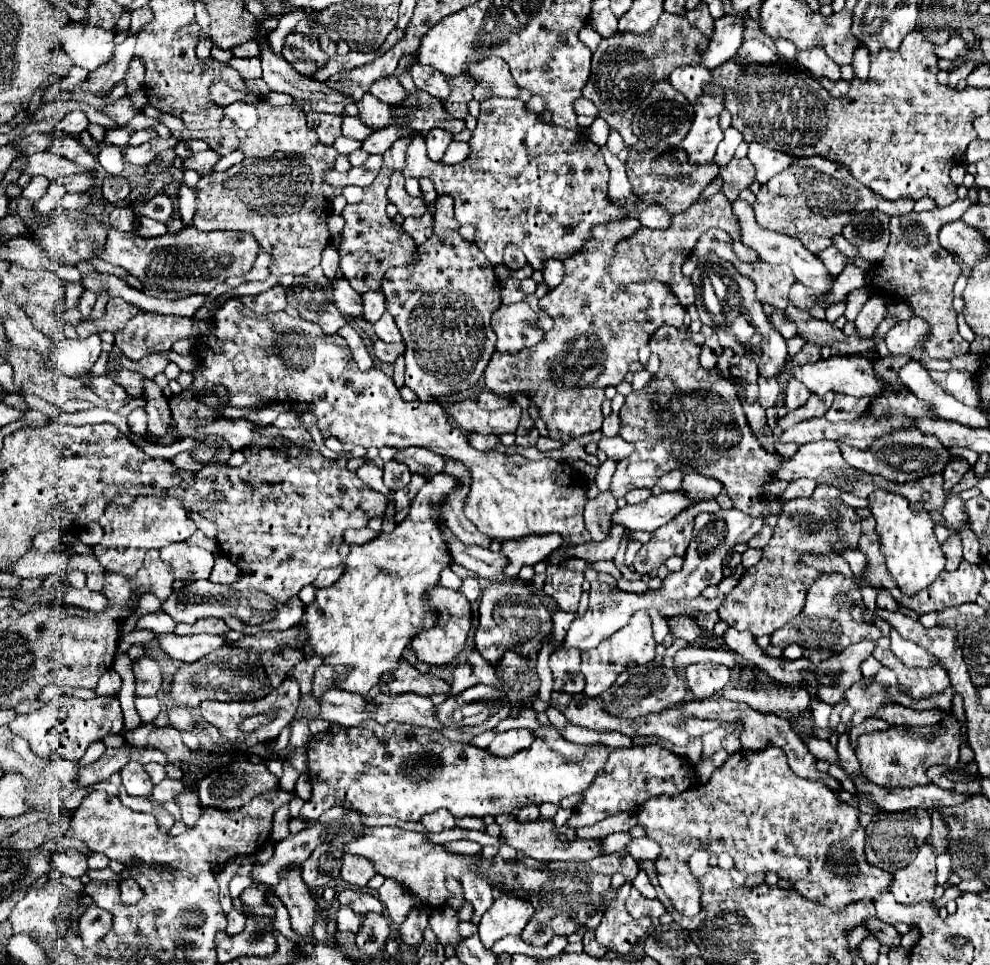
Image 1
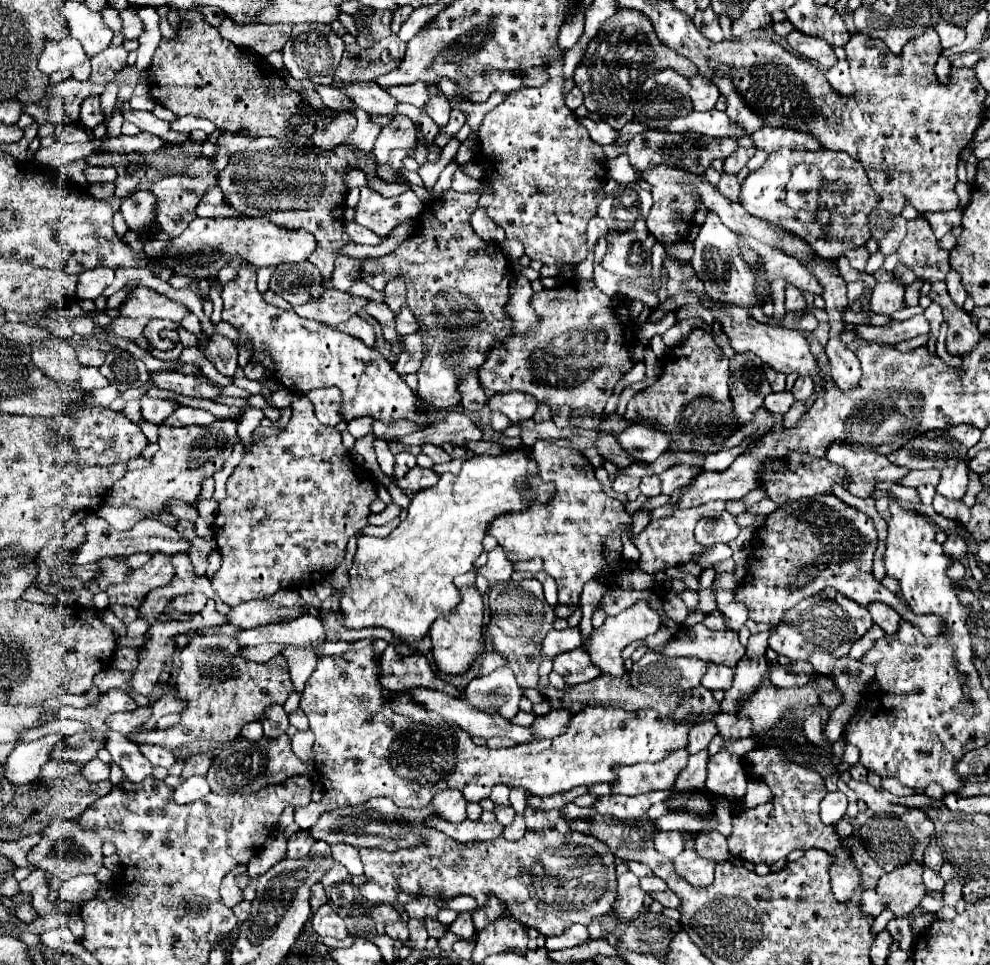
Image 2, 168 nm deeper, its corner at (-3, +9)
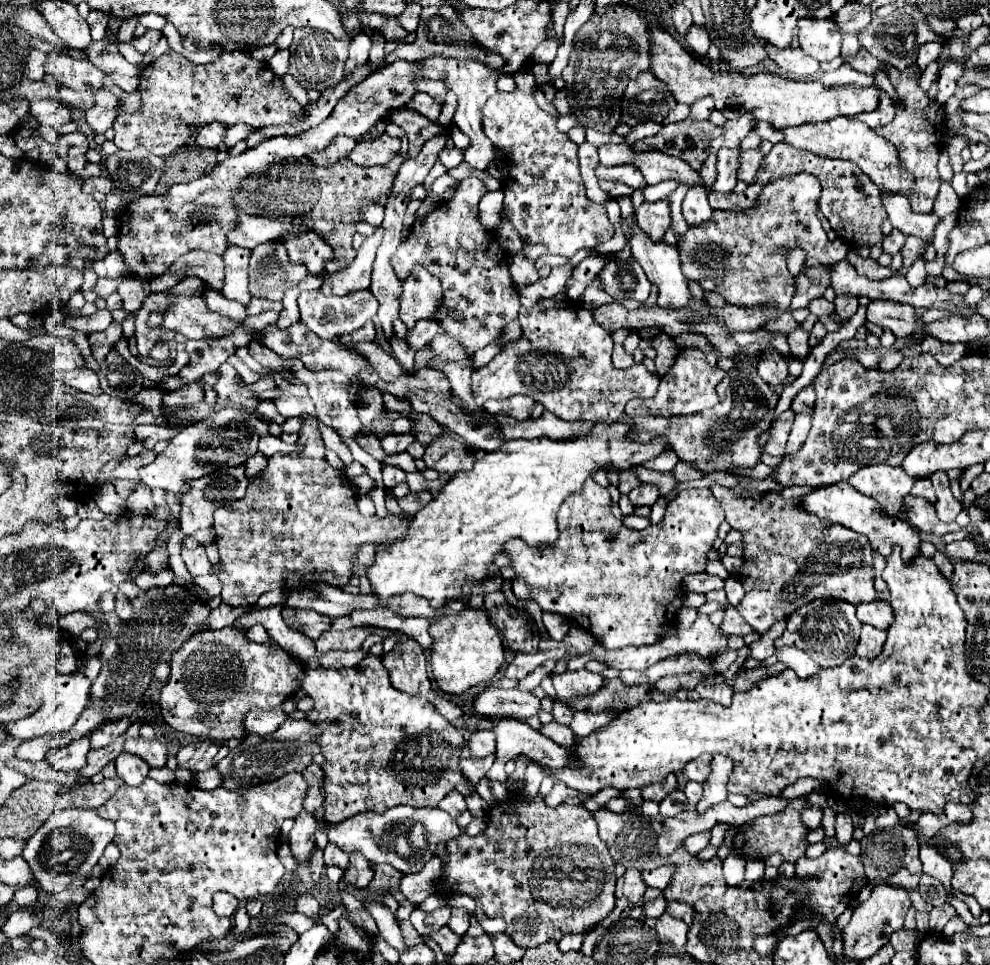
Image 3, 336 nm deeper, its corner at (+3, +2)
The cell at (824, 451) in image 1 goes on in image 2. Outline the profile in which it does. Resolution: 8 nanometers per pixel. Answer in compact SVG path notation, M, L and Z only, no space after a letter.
M842 442L830 444L830 448L826 450L826 458L828 462L838 464L850 472L846 488L850 488L850 494L860 498L868 498L874 492L876 482L900 482L900 478L910 472L906 468L890 464L886 456L882 456L874 448L856 450L854 446L846 446Z

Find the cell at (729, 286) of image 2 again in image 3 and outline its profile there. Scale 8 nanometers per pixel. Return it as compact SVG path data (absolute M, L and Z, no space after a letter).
M692 185L682 201L682 215L690 225L700 225L704 219L712 217L712 207L708 205L708 187Z

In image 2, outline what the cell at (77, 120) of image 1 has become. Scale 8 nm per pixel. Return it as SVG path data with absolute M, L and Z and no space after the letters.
M90 96L82 102L82 124L90 130L96 124L104 122L104 114L100 110L100 98L98 96Z

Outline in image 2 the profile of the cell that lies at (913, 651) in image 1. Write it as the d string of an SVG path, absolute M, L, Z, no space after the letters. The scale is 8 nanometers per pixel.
M872 602L868 606L868 612L872 614L872 620L888 634L888 636L894 636L900 628L900 616L894 608L882 604L882 602Z

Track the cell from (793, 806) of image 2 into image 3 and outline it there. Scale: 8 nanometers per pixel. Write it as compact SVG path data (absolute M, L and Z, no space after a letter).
M786 809L784 813L776 816L762 816L757 820L763 829L738 829L738 835L734 839L736 853L740 853L744 857L754 857L754 859L766 859L772 853L780 853L784 857L784 861L790 861L790 863L798 861L804 855L804 851L808 847L808 843L806 843L808 829L802 825L798 811L792 813L792 809Z

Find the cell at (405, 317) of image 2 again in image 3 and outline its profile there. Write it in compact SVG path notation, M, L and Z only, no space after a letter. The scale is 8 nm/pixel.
M426 319L422 323L418 323L412 331L412 335L408 337L408 343L410 347L416 347L416 349L422 349L422 347L430 347L432 345L432 339L438 335L438 333L444 333L442 325L434 319Z

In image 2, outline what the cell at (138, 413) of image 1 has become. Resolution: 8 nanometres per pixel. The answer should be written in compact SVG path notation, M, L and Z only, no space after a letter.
M142 396L140 398L140 406L142 406L144 420L150 422L150 424L162 424L174 412L174 408L176 408L168 400L150 398L150 396Z

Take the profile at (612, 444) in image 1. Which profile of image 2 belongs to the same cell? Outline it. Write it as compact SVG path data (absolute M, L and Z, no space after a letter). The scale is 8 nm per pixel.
M640 424L628 426L616 438L622 450L644 462L654 462L666 450L666 436L658 434L658 430L646 430L646 426Z

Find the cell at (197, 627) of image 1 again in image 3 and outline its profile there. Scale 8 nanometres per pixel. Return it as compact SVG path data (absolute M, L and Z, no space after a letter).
M284 609L284 621L290 627L298 627L300 631L306 633L306 637L310 639L318 639L324 631L330 631L330 621L332 617L328 615L320 615L316 611L300 611L300 613L288 613L288 609Z

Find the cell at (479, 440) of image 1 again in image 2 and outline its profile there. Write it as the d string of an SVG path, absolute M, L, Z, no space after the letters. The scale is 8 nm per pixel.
M452 412L452 414L448 414L448 418L442 418L440 422L424 428L420 432L402 436L398 440L404 444L418 444L418 446L426 444L426 442L436 444L436 446L442 446L442 444L464 446L470 440L482 440L482 428L476 426L464 414Z

